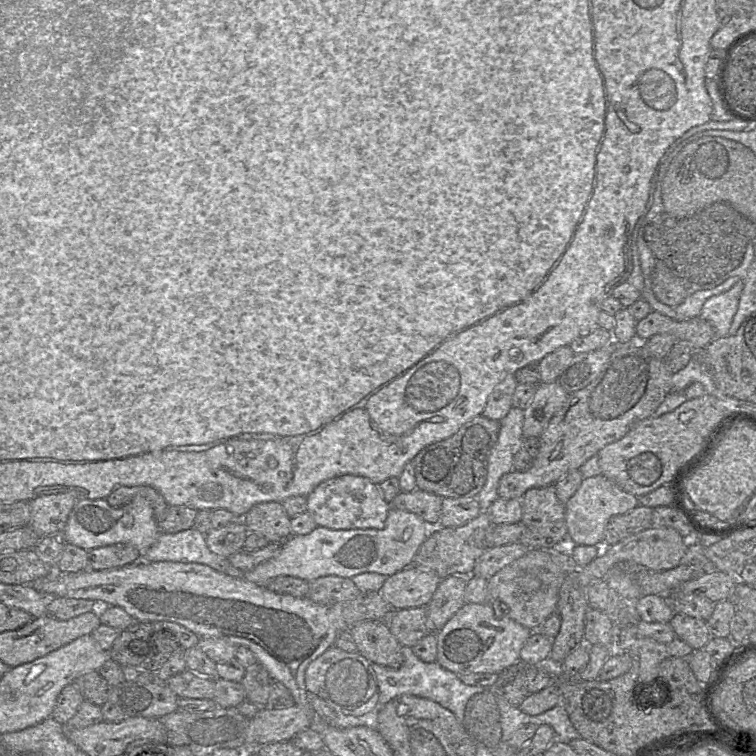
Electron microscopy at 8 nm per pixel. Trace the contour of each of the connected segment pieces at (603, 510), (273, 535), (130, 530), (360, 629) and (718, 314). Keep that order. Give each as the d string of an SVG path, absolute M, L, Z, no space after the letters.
M603 475L583 479L575 494L565 503L567 544L604 547L604 530L608 521L616 515L628 513L639 505L638 498L619 488Z
M282 502L255 504L241 519L250 532L263 535L270 543L283 543L292 536L291 517Z
M140 495L135 496L128 504L121 507L111 506L106 499L79 497L63 531L68 543L87 551L121 543L144 552L156 542L161 533L160 525L154 518L152 505Z
M364 620L351 628L358 652L367 660L393 669L404 662L402 645L381 620Z
M739 280L731 289L710 297L704 303L699 317L715 328L715 338L728 335L732 320L737 312L744 282Z

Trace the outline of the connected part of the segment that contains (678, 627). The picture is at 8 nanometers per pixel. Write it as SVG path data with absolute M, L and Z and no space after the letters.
M675 613L669 622L676 637L685 641L693 650L701 650L713 638L706 621Z

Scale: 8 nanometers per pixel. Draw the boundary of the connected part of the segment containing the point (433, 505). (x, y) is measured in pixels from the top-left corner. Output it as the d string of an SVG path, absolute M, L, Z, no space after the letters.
M416 488L411 492L400 491L390 502L390 508L415 513L429 526L439 527L442 499L440 496Z

